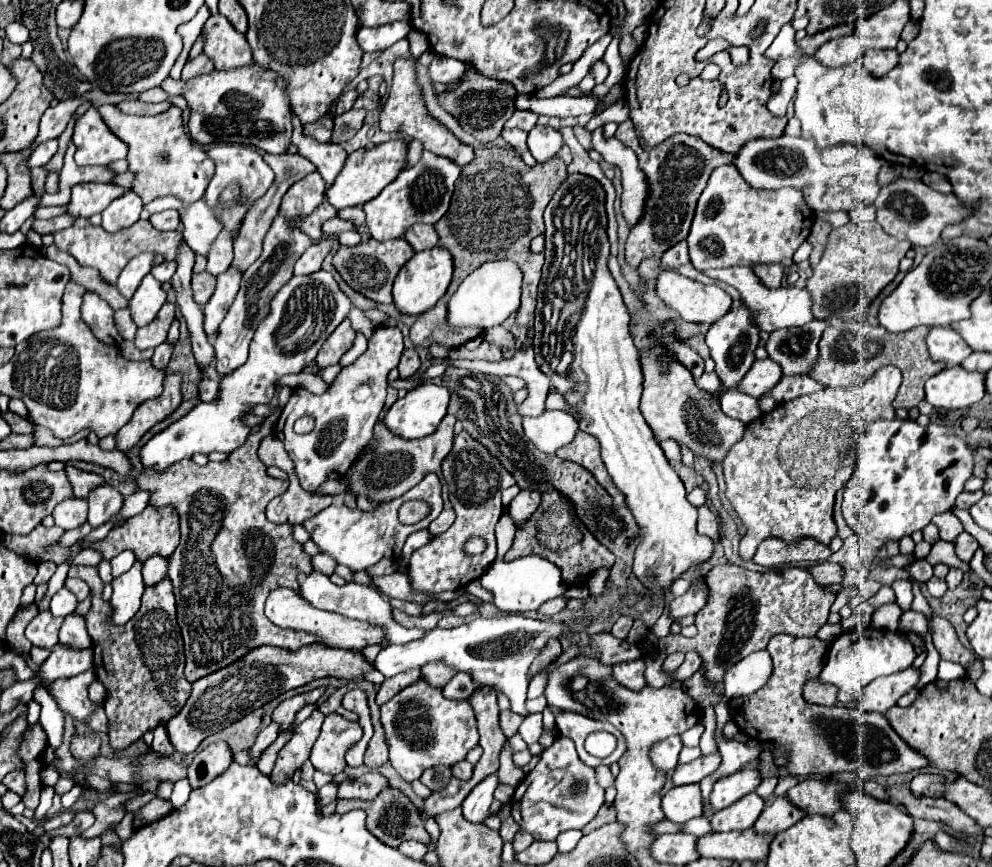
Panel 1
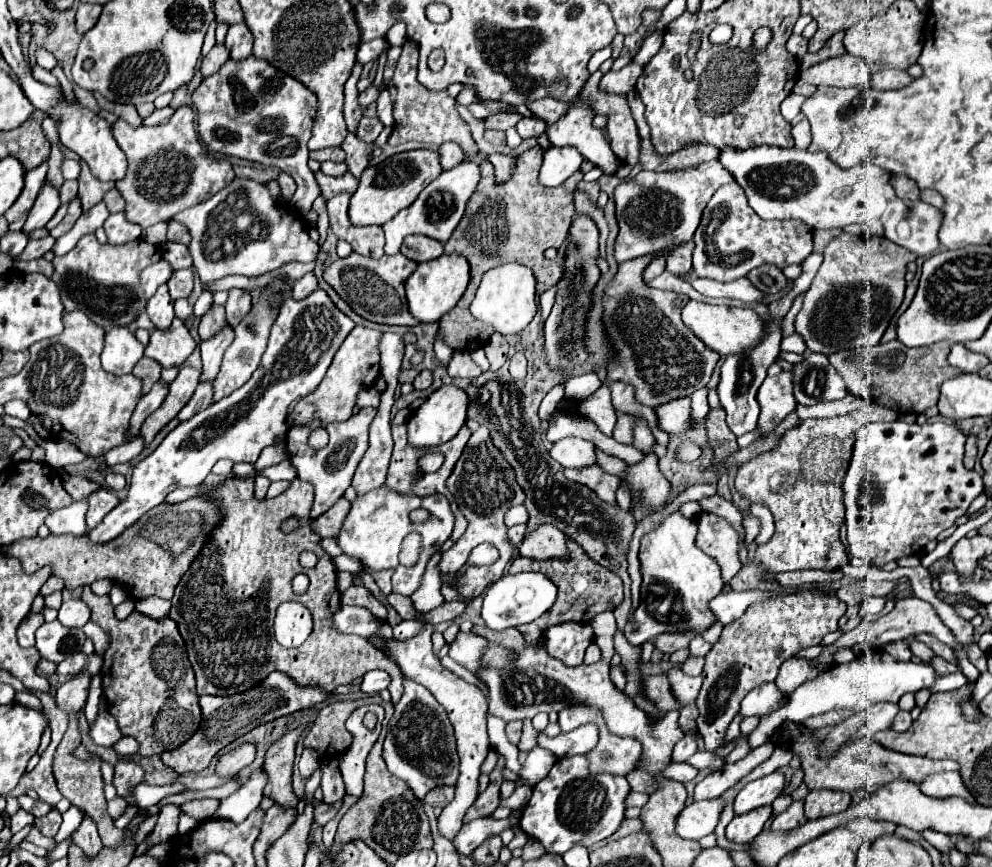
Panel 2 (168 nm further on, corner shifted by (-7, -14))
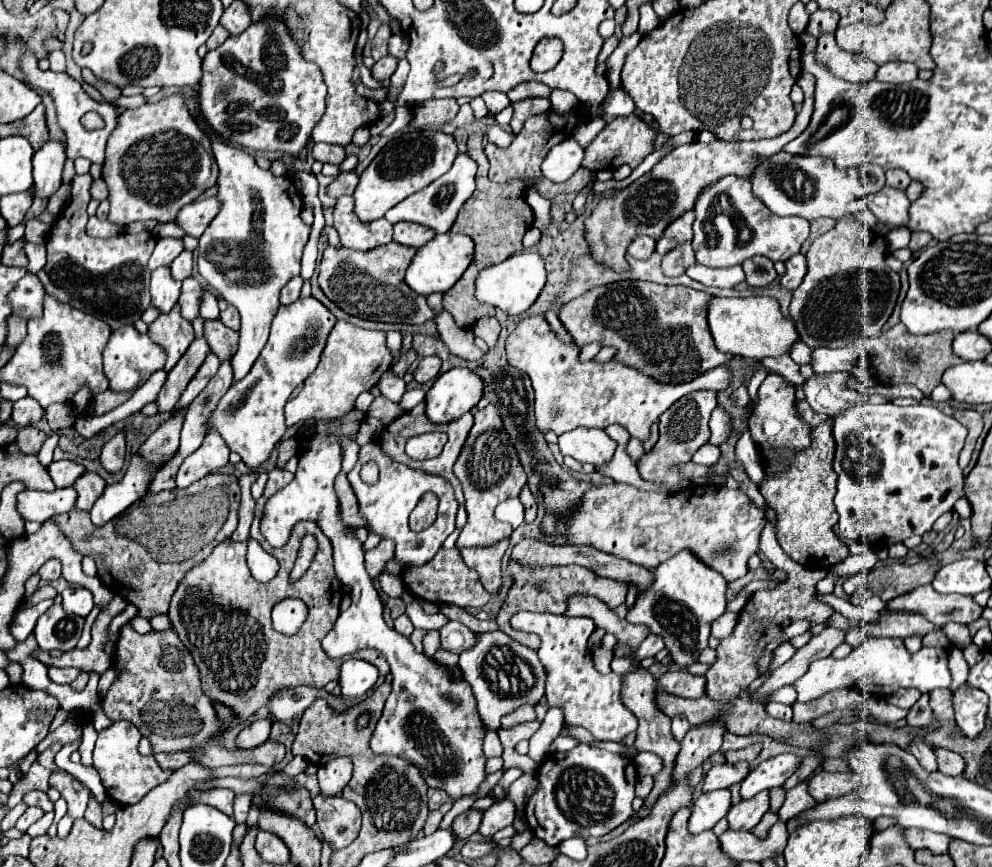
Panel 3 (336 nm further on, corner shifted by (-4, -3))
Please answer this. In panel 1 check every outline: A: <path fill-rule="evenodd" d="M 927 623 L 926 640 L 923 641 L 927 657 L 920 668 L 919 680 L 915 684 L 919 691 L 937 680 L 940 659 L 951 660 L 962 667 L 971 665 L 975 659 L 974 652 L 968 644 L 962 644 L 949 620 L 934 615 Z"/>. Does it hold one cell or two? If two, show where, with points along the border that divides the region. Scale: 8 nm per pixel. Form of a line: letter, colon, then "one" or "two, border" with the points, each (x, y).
A: two, border (928, 627), (931, 631), (931, 641), (941, 658)

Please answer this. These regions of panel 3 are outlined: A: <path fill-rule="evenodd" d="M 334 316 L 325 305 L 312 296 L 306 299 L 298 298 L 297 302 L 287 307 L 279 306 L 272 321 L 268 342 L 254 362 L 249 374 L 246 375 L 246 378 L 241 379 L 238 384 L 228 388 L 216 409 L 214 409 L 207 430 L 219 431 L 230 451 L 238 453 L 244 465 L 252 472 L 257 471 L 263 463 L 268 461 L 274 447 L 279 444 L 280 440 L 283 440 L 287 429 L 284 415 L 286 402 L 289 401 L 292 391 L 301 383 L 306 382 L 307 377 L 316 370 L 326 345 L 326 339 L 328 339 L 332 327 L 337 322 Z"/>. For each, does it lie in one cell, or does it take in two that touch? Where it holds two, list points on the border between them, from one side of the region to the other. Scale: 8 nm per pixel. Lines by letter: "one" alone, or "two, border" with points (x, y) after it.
A: one

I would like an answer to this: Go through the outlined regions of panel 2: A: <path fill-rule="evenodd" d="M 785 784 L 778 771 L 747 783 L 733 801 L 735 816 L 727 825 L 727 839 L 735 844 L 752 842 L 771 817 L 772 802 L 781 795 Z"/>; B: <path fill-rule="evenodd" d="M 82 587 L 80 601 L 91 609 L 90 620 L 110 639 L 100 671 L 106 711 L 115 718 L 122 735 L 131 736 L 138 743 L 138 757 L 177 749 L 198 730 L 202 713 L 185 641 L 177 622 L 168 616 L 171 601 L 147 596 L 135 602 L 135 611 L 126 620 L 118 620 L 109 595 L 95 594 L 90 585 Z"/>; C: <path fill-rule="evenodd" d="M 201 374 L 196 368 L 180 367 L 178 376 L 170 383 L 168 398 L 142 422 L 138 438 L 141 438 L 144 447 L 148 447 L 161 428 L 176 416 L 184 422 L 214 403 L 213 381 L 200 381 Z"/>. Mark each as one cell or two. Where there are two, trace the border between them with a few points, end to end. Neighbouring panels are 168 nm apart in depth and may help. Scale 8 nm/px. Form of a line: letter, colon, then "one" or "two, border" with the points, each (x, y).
A: two, border (771, 805), (761, 805), (745, 813), (735, 815)
B: two, border (135, 611), (138, 610), (154, 618), (167, 616)
C: two, border (200, 381), (191, 397), (178, 412), (178, 415)

